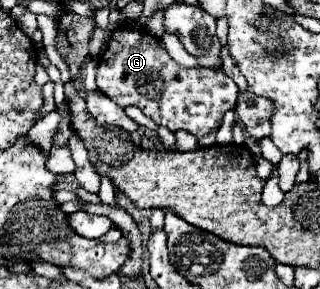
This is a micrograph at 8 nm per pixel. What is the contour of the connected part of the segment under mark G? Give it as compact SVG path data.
M130 26L112 32L108 48L98 62L96 86L122 108L138 106L156 124L172 132L190 132L198 140L220 128L224 112L234 108L238 96L238 86L222 70L184 68L168 56L160 38Z

